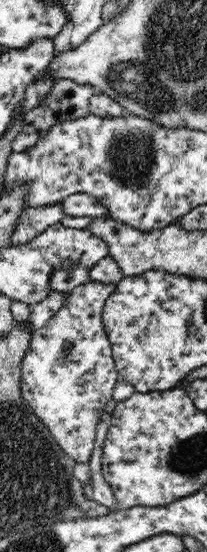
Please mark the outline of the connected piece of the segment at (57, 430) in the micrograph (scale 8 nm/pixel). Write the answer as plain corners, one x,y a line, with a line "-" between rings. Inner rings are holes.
84,283
66,293
65,303
40,329
31,333
31,340
21,361
21,397
37,419
48,428
61,451
78,463
89,463
95,444
96,428
106,404
112,398
114,384
120,378
109,343
105,335
101,313
105,299
115,290
116,284

